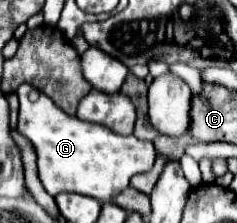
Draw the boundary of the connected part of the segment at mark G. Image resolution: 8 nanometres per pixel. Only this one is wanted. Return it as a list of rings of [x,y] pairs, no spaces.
[[[22,84],[16,94],[20,98],[16,130],[34,146],[38,178],[50,196],[76,192],[92,196],[98,202],[110,202],[112,196],[120,194],[130,184],[134,174],[142,174],[152,168],[152,142],[138,140],[136,136],[118,136],[100,124],[68,116],[46,94],[30,84]]]

